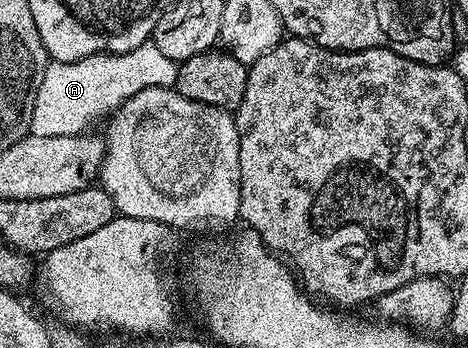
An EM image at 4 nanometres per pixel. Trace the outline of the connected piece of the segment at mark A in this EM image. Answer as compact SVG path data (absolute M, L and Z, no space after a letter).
M153 42L136 46L136 50L112 54L96 54L88 58L80 58L76 62L47 63L44 78L40 82L40 90L36 94L36 106L32 110L30 135L40 138L56 138L57 136L76 136L87 131L86 128L97 116L112 114L128 98L140 94L140 90L149 88L174 88L177 82L179 61L168 58Z

